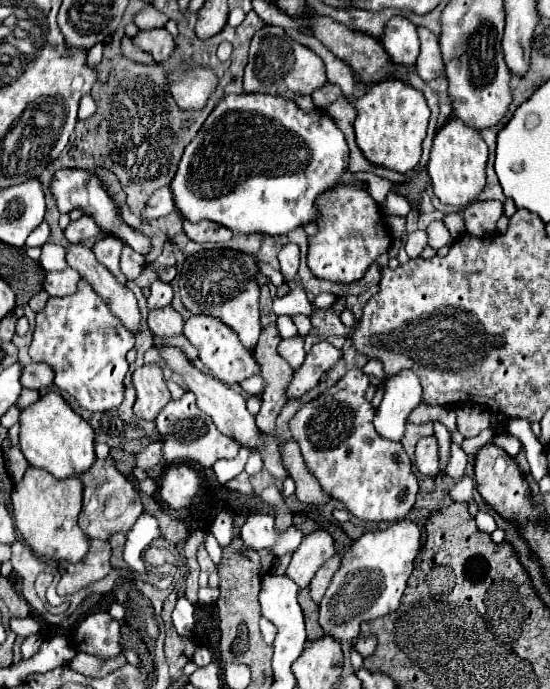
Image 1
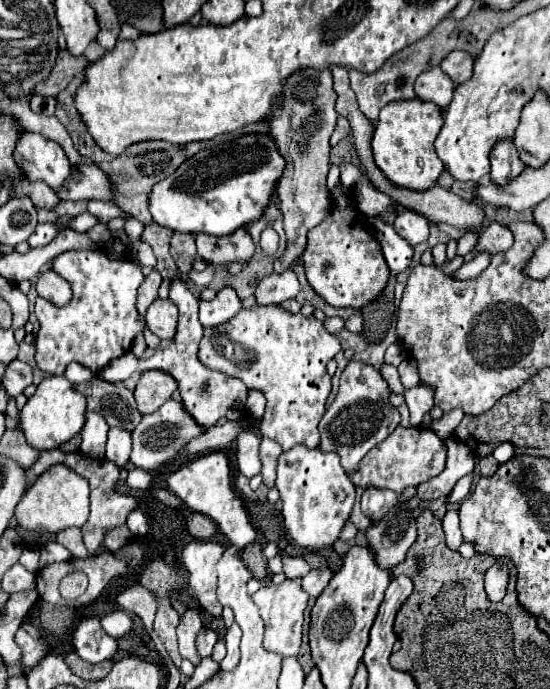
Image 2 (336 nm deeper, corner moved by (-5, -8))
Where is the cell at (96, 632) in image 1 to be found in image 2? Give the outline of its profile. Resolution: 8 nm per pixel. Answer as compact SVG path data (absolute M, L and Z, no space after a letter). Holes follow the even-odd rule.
M97 617L83 619L73 631L73 647L83 661L103 663L117 651L117 639L107 635Z

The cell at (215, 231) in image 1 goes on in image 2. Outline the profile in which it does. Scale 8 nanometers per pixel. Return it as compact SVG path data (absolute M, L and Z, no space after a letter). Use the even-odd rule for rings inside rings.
M245 227L225 237L195 235L195 241L197 241L197 257L215 265L229 265L233 261L245 263L255 253L255 245Z

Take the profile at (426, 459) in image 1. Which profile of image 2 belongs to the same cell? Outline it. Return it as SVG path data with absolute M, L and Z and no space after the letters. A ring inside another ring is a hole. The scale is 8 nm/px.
M397 427L383 443L375 445L361 461L361 469L351 475L351 481L361 487L377 487L377 489L391 489L397 495L403 489L419 485L427 479L437 477L445 469L447 447L445 441L439 439L433 431L423 427Z

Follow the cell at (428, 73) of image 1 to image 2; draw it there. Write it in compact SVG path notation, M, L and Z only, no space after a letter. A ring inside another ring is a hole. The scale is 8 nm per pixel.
M451 51L443 63L441 69L451 77L451 81L455 85L461 85L463 81L467 81L473 73L473 57L467 55L465 51Z

